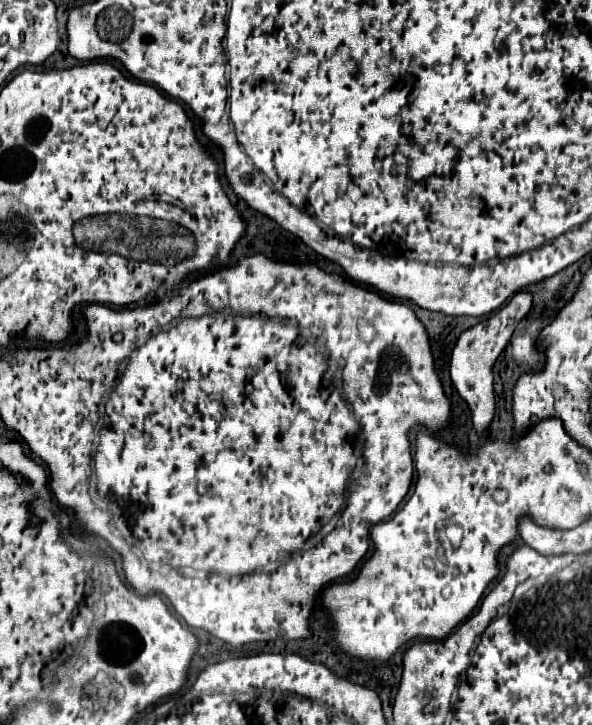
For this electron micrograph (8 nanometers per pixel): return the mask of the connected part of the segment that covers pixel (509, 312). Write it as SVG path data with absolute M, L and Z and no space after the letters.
M528 292L514 294L506 306L502 306L496 312L492 312L480 324L468 328L458 338L458 342L454 346L452 362L450 362L450 376L452 376L452 382L454 382L456 390L458 390L458 394L468 402L468 406L472 410L472 420L474 420L474 428L476 428L478 436L482 436L488 430L488 426L490 426L490 422L494 418L494 410L496 410L494 374L492 374L494 362L502 354L504 346L508 344L516 324L528 314L530 306L532 306L532 296Z

